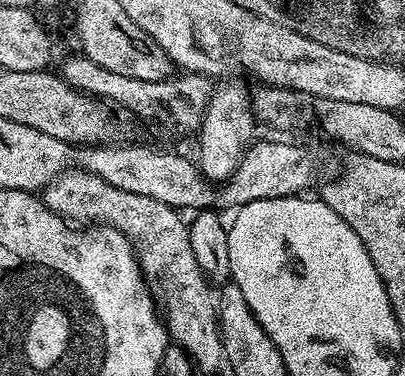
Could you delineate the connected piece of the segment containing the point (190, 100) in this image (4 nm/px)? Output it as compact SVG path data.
M82 55L65 61L61 76L75 89L92 94L107 102L118 103L134 114L158 123L164 130L178 135L195 134L214 93L213 80L195 73L169 76L162 81L139 81L138 78L124 77L122 74L110 73L100 65L95 65Z

